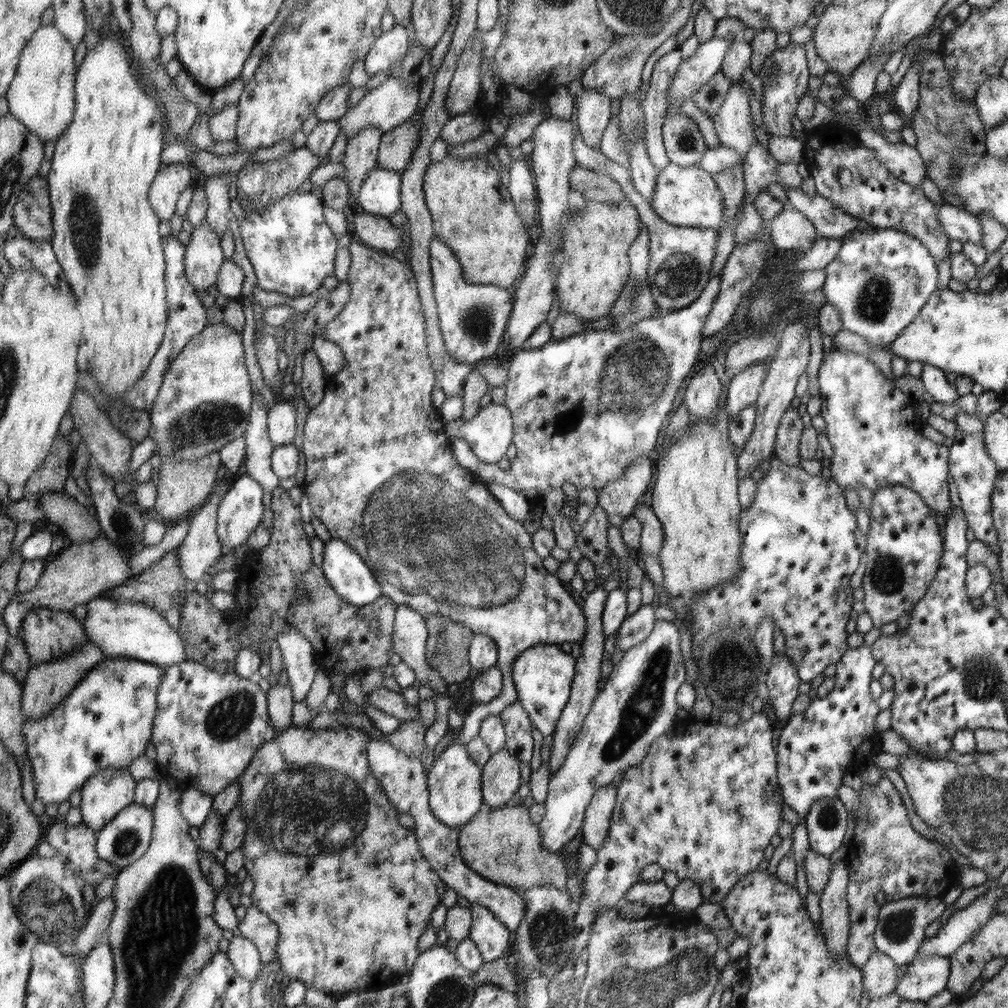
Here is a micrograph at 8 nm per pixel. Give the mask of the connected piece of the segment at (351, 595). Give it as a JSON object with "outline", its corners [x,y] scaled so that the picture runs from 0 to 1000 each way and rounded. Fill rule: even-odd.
{"outline":[[[329,533],[329,536],[322,538],[319,562],[325,577],[335,587],[337,593],[350,601],[368,600],[380,592],[380,585],[372,572],[371,564],[360,556],[352,543],[341,536]]]}

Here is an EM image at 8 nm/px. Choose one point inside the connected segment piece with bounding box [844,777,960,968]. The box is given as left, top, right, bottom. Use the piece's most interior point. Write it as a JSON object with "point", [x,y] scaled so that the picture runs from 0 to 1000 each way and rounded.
{"point":[881,853]}

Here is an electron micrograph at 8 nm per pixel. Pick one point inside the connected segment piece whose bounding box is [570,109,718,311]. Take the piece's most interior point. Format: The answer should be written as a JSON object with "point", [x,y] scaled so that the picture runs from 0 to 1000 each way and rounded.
{"point":[676,254]}

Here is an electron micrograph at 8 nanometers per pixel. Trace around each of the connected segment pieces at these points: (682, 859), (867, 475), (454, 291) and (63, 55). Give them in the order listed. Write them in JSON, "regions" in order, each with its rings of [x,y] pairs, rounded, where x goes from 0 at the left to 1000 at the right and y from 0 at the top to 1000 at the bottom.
{"regions":[[[[757,705],[727,720],[707,716],[704,712],[691,715],[684,711],[673,714],[658,731],[651,732],[634,759],[619,765],[601,835],[592,843],[590,858],[581,866],[580,885],[570,909],[567,947],[562,951],[563,955],[558,952],[560,959],[549,972],[557,981],[563,981],[570,954],[586,931],[588,911],[611,899],[622,883],[635,875],[635,866],[640,859],[654,857],[660,865],[665,863],[675,872],[688,873],[695,878],[697,892],[705,896],[718,894],[735,871],[752,861],[758,841],[772,827],[776,815],[776,796],[770,790],[773,777],[770,774],[770,747],[768,726]]],[[[826,342],[823,349],[816,353],[813,369],[812,381],[814,394],[813,413],[820,421],[820,434],[827,444],[827,452],[822,463],[824,465],[824,475],[837,482],[846,484],[849,488],[854,482],[869,488],[879,482],[897,482],[909,487],[913,494],[929,509],[938,515],[944,510],[944,500],[941,492],[941,446],[938,441],[923,438],[917,433],[913,433],[910,412],[908,405],[911,397],[899,393],[896,387],[887,383],[887,378],[883,379],[873,371],[869,361],[861,357],[861,353],[851,353],[847,348],[835,347]]],[[[434,234],[428,237],[426,252],[430,291],[441,344],[454,359],[470,363],[494,347],[498,333],[503,329],[502,319],[510,307],[508,292],[487,282],[465,281],[459,275],[459,268],[456,268],[458,261],[452,258],[443,241]]],[[[53,22],[41,24],[40,34],[32,35],[24,47],[24,62],[20,63],[20,77],[8,88],[8,108],[12,116],[42,141],[59,139],[73,118],[73,49],[71,43],[55,27]]]]}

